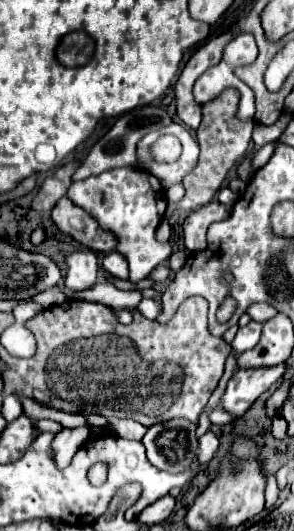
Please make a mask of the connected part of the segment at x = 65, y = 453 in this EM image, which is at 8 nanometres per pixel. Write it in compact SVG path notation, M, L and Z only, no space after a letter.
M90 425L78 427L78 429L62 429L54 439L52 439L52 459L56 467L68 467L72 461L74 453L78 447L82 447L88 439Z

